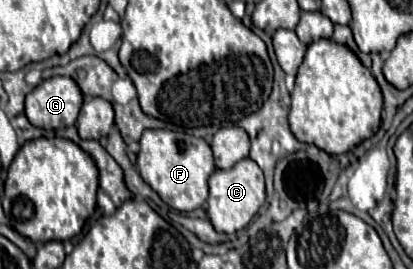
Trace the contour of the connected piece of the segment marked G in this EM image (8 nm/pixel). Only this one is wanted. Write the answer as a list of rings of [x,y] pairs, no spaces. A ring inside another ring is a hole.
[[[51,77],[39,83],[25,99],[25,115],[31,125],[57,131],[59,127],[75,127],[81,109],[81,91],[71,77]]]

